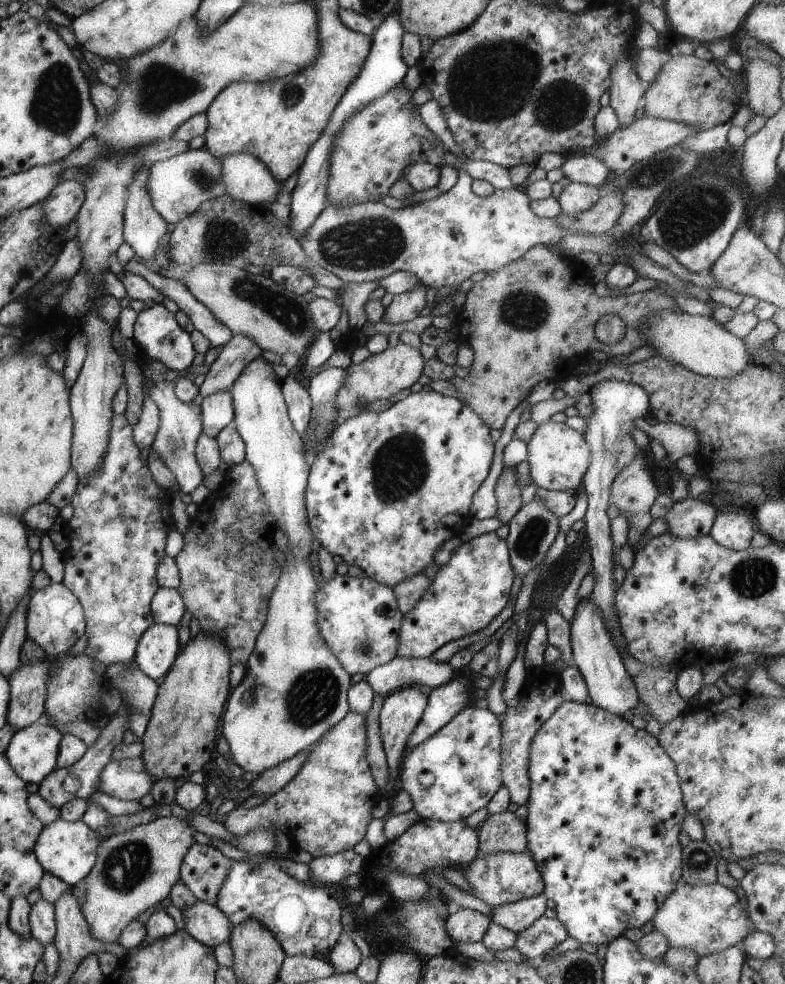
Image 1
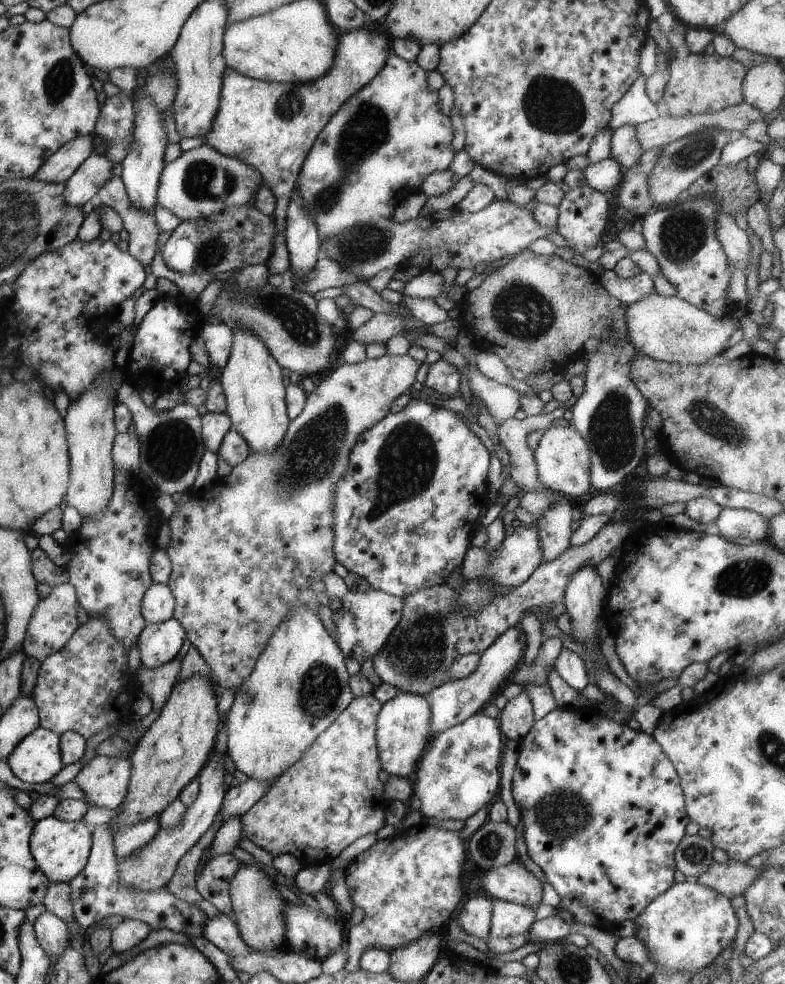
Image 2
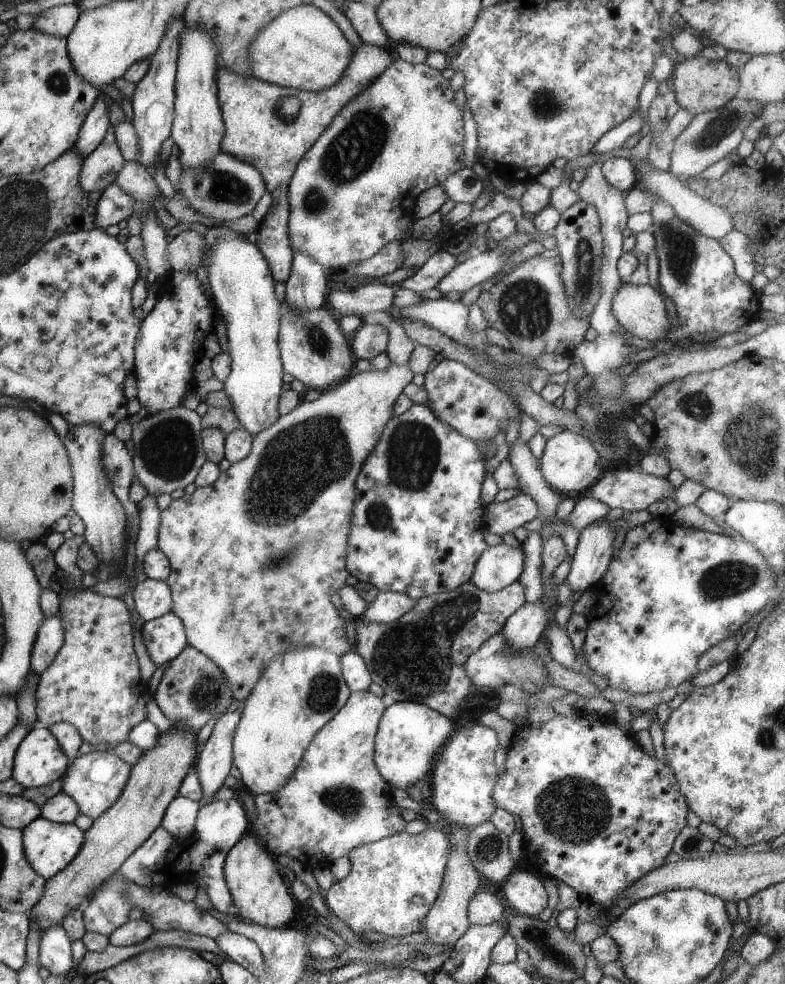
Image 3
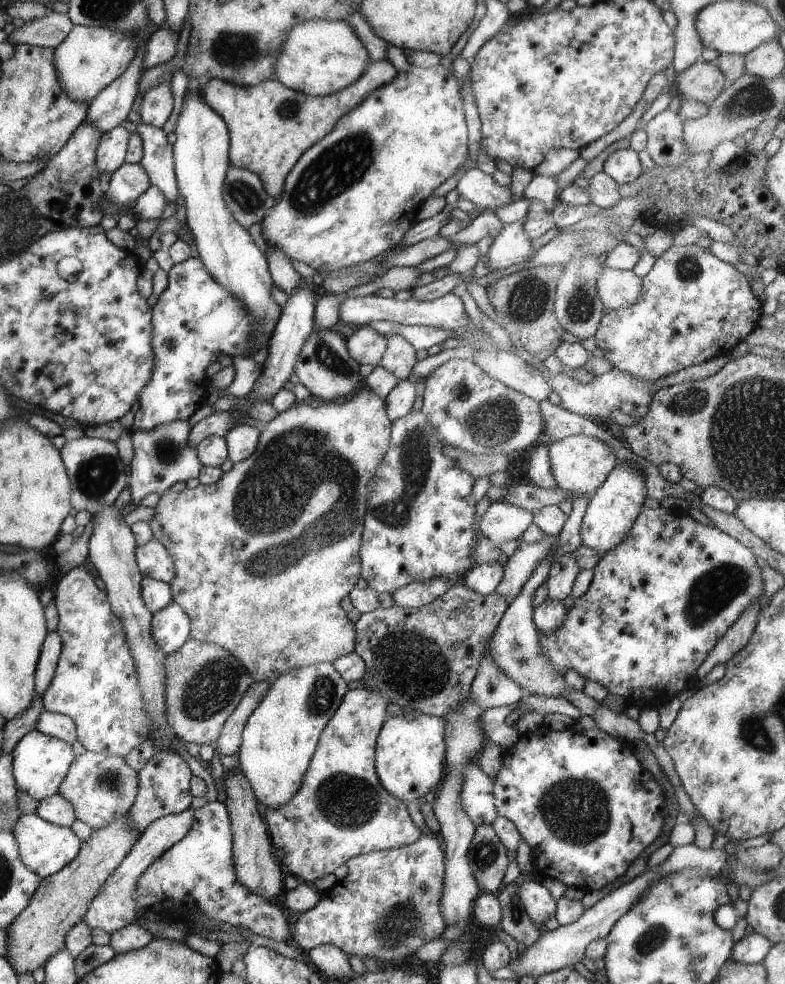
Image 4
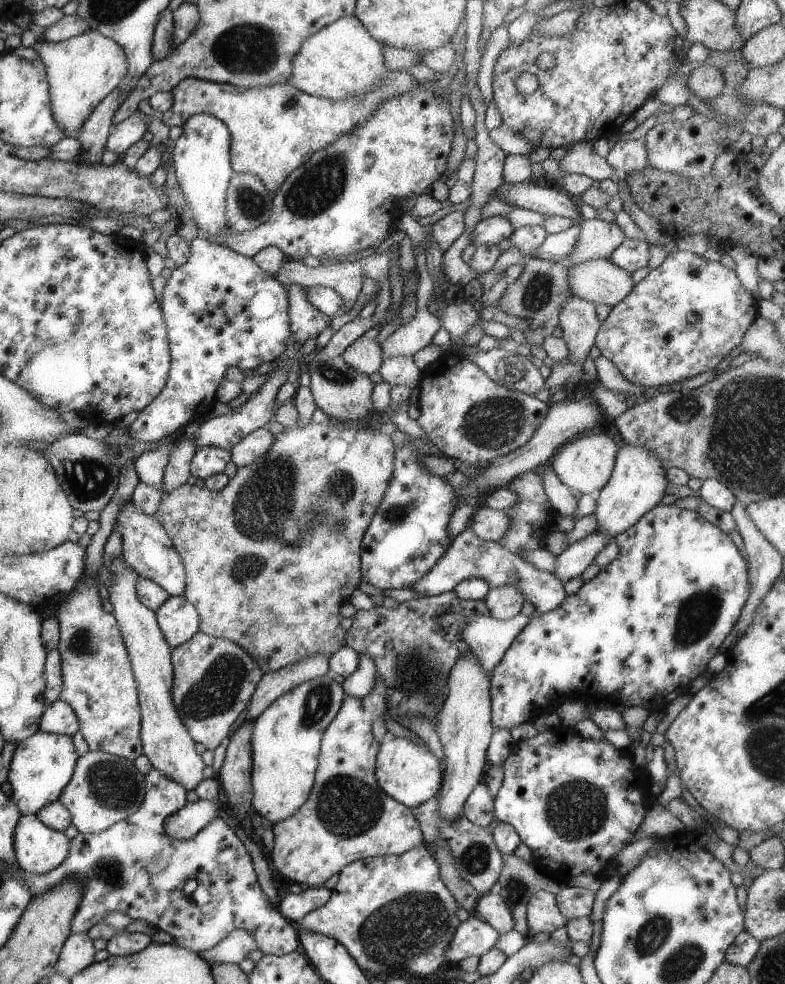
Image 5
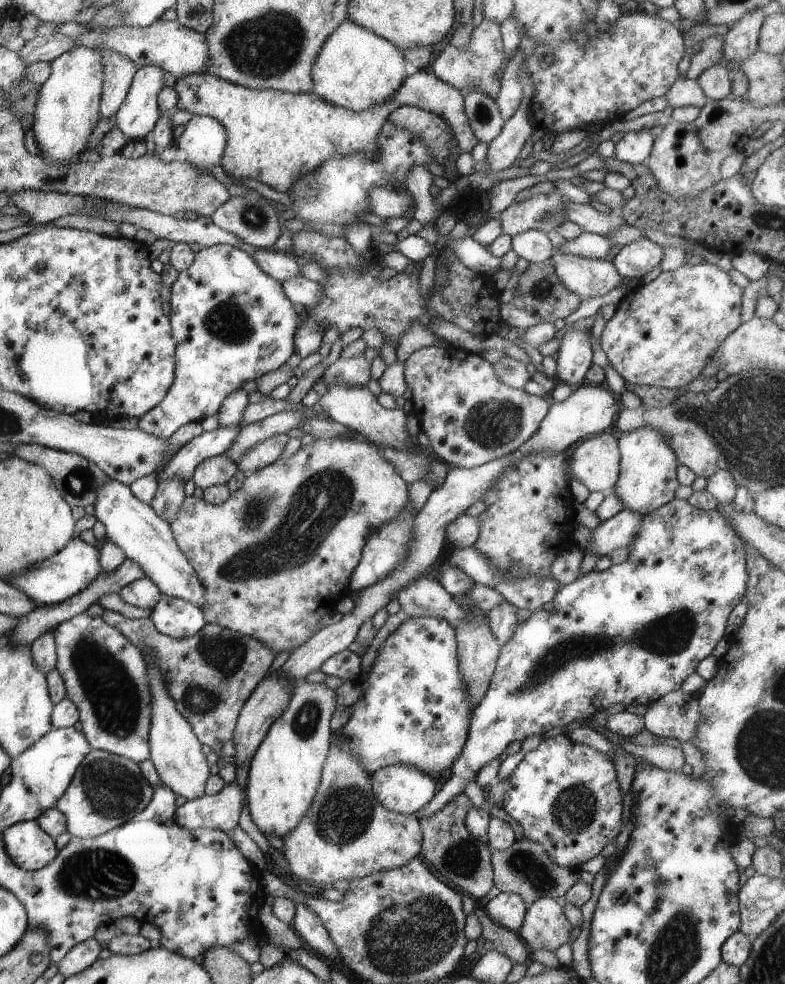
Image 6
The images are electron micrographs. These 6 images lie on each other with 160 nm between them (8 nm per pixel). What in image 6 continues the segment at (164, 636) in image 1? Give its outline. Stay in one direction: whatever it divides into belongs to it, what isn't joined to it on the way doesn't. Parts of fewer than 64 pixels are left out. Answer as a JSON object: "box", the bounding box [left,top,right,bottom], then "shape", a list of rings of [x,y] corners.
{"box":[149,595,206,639],"shape":[[[167,595],[154,604],[149,617],[161,634],[174,639],[190,637],[206,623],[198,606]]]}

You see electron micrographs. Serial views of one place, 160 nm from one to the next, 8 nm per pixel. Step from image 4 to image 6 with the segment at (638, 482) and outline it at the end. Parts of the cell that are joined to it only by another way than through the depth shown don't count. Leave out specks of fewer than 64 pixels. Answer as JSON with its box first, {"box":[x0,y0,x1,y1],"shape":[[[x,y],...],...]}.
{"box":[611,425,679,515],"shape":[[[643,425],[630,433],[623,433],[618,439],[618,451],[619,476],[611,490],[622,502],[623,509],[646,515],[674,499],[673,494],[679,485],[676,477],[678,462],[669,443],[656,428]]]}

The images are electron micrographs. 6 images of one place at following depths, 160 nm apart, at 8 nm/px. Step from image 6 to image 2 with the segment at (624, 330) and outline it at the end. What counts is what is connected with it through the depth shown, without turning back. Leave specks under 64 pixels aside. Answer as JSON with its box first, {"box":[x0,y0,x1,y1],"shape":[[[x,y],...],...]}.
{"box":[641,195,738,320],"shape":[[[683,195],[678,200],[679,204],[672,202],[642,216],[641,234],[646,250],[657,260],[661,275],[675,287],[675,297],[717,320],[727,317],[738,306],[725,298],[731,282],[731,268],[715,238],[715,214],[719,206],[711,198]]]}

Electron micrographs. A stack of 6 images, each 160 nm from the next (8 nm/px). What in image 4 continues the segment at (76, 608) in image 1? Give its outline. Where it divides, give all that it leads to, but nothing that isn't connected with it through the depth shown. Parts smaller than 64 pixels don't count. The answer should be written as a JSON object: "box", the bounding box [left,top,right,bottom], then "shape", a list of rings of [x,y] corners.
{"box":[34,631,61,698],"shape":[[[56,631],[48,632],[45,635],[34,670],[34,691],[40,698],[54,675],[61,645],[59,633]]]}

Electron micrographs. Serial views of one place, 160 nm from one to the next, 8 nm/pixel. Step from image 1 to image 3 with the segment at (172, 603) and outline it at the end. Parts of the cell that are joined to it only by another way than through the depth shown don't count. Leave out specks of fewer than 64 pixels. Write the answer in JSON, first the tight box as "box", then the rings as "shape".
{"box":[131,578,171,621],"shape":[[[144,578],[135,585],[131,596],[135,614],[144,621],[171,611],[171,593],[165,581]]]}

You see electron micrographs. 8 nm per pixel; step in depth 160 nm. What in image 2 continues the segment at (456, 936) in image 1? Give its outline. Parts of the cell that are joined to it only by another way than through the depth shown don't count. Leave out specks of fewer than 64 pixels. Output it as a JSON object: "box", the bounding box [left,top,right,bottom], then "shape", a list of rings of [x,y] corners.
{"box":[455,895,492,939],"shape":[[[487,895],[465,898],[455,913],[459,926],[471,936],[486,939],[490,929],[492,902]]]}

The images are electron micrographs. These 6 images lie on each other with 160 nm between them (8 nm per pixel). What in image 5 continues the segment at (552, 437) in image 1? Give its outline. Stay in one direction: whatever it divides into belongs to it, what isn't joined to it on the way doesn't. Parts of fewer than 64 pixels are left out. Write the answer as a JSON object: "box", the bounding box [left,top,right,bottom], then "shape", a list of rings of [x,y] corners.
{"box":[548,431,617,493],"shape":[[[602,431],[579,434],[560,446],[548,466],[557,475],[557,478],[571,490],[578,490],[581,493],[598,491],[609,480],[617,450],[615,442]]]}

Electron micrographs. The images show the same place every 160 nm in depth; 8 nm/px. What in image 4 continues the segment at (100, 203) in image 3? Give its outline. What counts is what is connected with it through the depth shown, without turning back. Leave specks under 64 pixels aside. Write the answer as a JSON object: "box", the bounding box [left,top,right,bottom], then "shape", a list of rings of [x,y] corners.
{"box":[107,161,150,204],"shape":[[[123,161],[111,175],[107,195],[113,204],[125,204],[133,201],[150,185],[147,173],[141,163],[126,163]]]}

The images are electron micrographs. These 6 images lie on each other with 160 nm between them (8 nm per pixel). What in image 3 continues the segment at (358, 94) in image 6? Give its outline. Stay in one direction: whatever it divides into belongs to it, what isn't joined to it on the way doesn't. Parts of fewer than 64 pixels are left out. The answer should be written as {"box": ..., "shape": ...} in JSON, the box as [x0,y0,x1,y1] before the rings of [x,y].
{"box":[247,4,354,91],"shape":[[[311,4],[297,5],[281,12],[255,34],[247,46],[252,76],[302,91],[320,91],[334,85],[354,51],[333,20]]]}

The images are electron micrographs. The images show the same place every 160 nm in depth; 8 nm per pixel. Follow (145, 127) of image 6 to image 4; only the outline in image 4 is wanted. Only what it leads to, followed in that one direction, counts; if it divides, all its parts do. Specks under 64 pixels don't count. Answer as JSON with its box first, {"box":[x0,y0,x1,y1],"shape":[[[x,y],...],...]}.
{"box":[95,125,130,172],"shape":[[[120,125],[104,132],[96,146],[95,164],[101,172],[114,171],[123,161],[130,133]]]}

